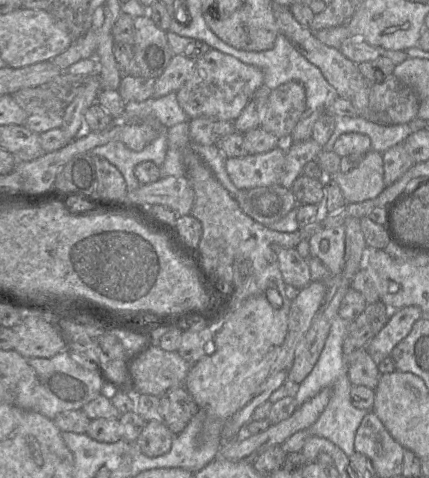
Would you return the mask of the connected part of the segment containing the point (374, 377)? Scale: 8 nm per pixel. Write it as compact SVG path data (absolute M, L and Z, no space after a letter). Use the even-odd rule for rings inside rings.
M365 347L358 348L346 356L348 377L353 385L376 389L380 372Z

